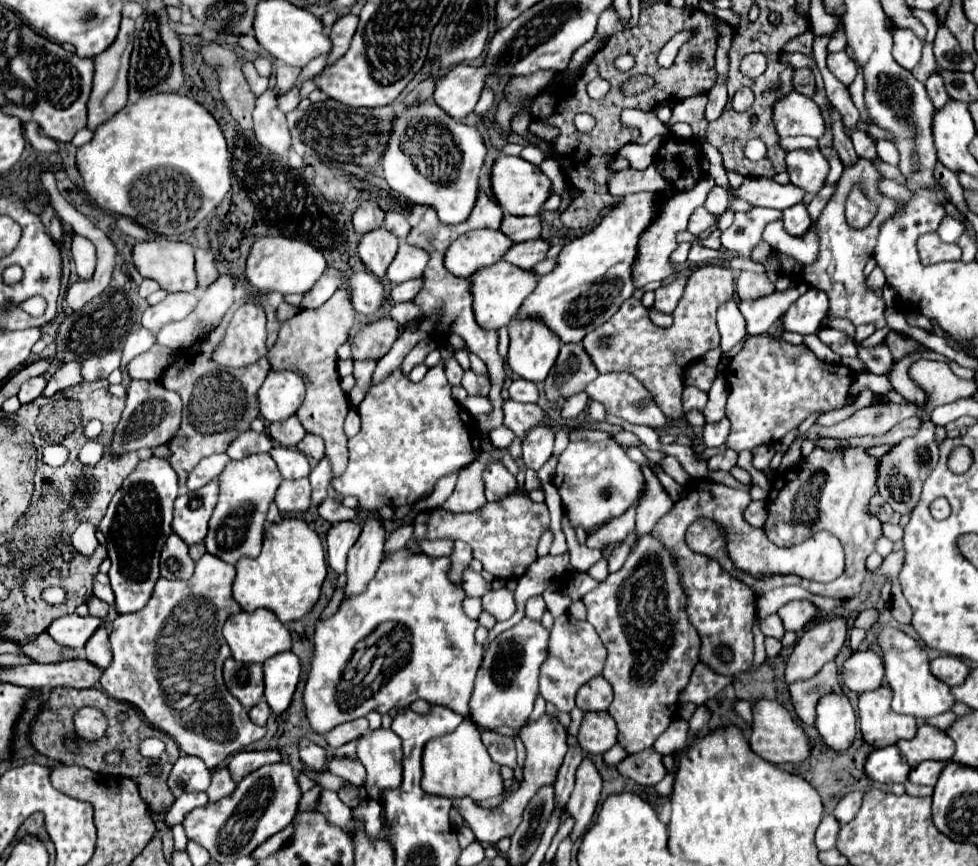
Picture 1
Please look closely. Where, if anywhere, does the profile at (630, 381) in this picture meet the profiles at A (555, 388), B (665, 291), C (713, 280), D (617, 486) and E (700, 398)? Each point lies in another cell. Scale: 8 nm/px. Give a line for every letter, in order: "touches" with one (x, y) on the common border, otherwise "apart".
A: touches (590, 382)
B: apart
C: touches (643, 384)
D: apart
E: apart

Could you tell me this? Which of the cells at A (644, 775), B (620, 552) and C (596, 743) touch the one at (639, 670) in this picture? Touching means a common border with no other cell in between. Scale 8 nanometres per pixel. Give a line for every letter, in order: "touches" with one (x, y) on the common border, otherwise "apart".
A: touches (641, 750)
B: touches (622, 564)
C: touches (615, 724)

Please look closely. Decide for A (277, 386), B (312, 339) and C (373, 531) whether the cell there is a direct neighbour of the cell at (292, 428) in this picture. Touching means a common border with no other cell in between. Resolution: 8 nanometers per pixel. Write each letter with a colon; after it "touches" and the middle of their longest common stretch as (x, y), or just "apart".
A: touches (282, 420)
B: touches (301, 423)
C: apart

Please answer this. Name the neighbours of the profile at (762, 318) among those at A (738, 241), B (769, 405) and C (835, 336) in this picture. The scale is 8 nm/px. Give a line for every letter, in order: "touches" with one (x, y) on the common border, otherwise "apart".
A: apart
B: touches (758, 335)
C: apart

